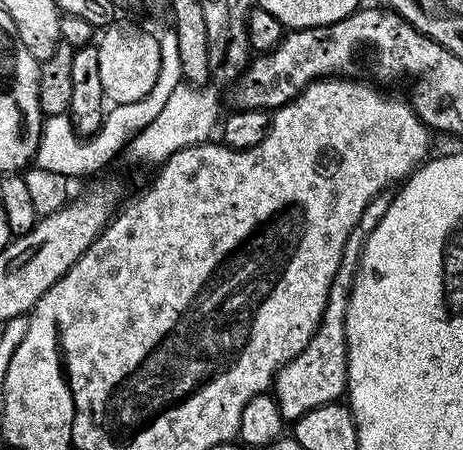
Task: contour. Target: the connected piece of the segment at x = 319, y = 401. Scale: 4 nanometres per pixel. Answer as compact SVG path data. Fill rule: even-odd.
M390 191L378 192L373 202L369 202L369 206L365 208L365 214L361 214L353 234L349 234L349 242L343 251L343 260L339 263L337 274L333 278L333 286L329 290L323 317L313 338L309 338L309 346L305 346L305 350L301 350L297 358L284 364L275 374L273 395L284 421L294 422L305 414L309 414L309 410L317 410L317 406L334 404L347 391L346 318L351 287L355 281L355 275L359 273L361 254L365 250L367 239L373 234L381 218L385 218L385 210L389 210L391 197Z

